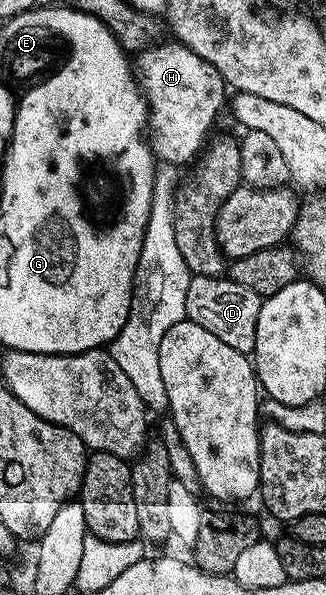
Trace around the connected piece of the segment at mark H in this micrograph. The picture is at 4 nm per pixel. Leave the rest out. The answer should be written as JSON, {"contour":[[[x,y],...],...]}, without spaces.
{"contour":[[[166,42],[137,52],[136,78],[146,97],[148,142],[155,156],[162,163],[171,163],[173,167],[182,169],[203,150],[214,118],[221,113],[222,107],[224,111],[228,84],[212,64],[204,61],[204,57],[192,53],[192,49],[183,43]]]}

